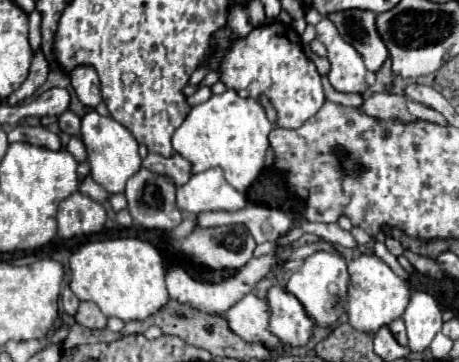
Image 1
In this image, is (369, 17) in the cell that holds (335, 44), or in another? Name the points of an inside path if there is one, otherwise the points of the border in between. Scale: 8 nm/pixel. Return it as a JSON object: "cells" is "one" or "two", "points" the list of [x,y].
{"cells":"two","points":[[328,17],[336,25],[340,36],[348,44],[354,46],[362,55],[366,68],[375,73]]}

